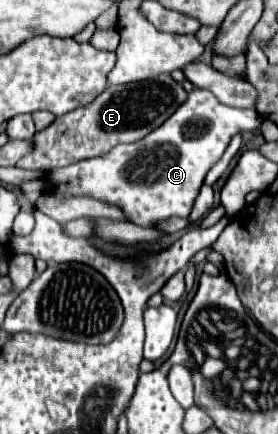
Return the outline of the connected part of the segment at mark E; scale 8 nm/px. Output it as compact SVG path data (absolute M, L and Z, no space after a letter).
M161 74L155 80L141 80L125 86L109 86L89 106L71 110L55 118L55 122L45 130L37 132L33 136L33 152L21 158L17 166L31 170L55 170L85 158L107 154L117 144L137 142L145 138L149 132L153 132L157 126L161 126L173 114L173 110L177 110L177 106L185 102L185 98L187 92L169 74Z

